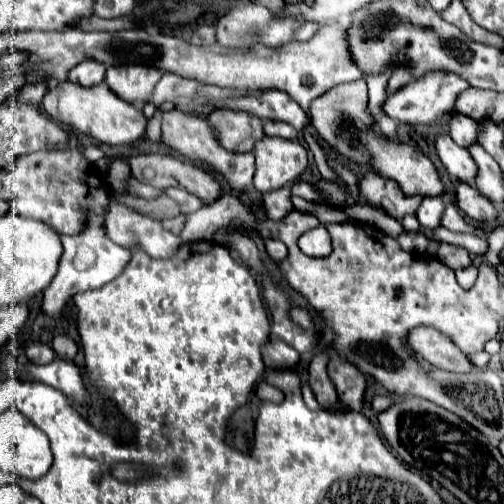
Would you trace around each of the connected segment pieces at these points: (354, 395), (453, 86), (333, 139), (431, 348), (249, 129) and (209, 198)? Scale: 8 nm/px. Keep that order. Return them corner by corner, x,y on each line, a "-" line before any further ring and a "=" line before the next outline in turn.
332,356
328,364
328,374
336,386
338,398
348,404
350,410
362,410
364,390
366,390
366,376
350,362
=
430,72
424,78
412,80
402,90
398,90
392,96
388,96
386,102
384,102
384,110
398,124
400,122
404,122
404,124
434,124
434,122
444,122
444,118
448,118
448,114
452,112
460,92
464,92
468,88
470,88
470,84
464,78
456,76
456,74
=
360,78
356,82
338,84
320,98
316,98
310,106
312,124
320,138
328,144
332,152
344,156
346,160
360,166
376,166
378,174
394,180
406,196
442,196
444,186
436,174
434,164
410,144
390,140
378,132
372,132
372,116
368,110
368,88
366,80
=
416,326
408,332
408,346
428,360
432,366
448,372
470,372
472,364
466,354
462,354
448,336
428,326
=
212,112
212,116
208,116
208,124
216,132
220,146
230,152
250,152
254,142
264,136
262,120
246,112
=
142,154
130,158
128,162
132,168
132,176
142,184
154,188
176,186
188,190
206,206
214,204
222,196
222,188
210,172
180,158
162,154

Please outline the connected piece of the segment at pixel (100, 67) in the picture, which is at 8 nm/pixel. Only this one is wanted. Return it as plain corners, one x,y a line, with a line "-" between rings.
84,62
84,64
78,64
70,72
70,82
76,82
80,86
94,86
94,84
104,82
104,72
106,72
104,64

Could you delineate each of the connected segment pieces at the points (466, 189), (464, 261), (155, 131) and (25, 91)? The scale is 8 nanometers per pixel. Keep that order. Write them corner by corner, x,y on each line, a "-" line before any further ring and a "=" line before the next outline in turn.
456,182
456,204
476,222
490,222
498,214
494,204
466,182
=
443,242
440,244
438,250
436,250
436,258
440,258
442,264
446,264
452,270
468,268
472,264
466,248
458,248
458,246
=
156,110
154,118
148,122
148,128
146,128
146,140
148,142
158,142
160,124
162,124
162,110
=
24,84
24,88
20,92
14,92
14,96
20,96
22,100
36,100
36,104
40,104
40,100
44,96
44,88
46,88
44,84
32,84
32,86

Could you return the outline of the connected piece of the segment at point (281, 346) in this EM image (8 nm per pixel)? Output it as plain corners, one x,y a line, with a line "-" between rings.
270,336
270,342
264,346
264,364
268,370
284,370
294,368
300,360
300,354
284,344
280,338

